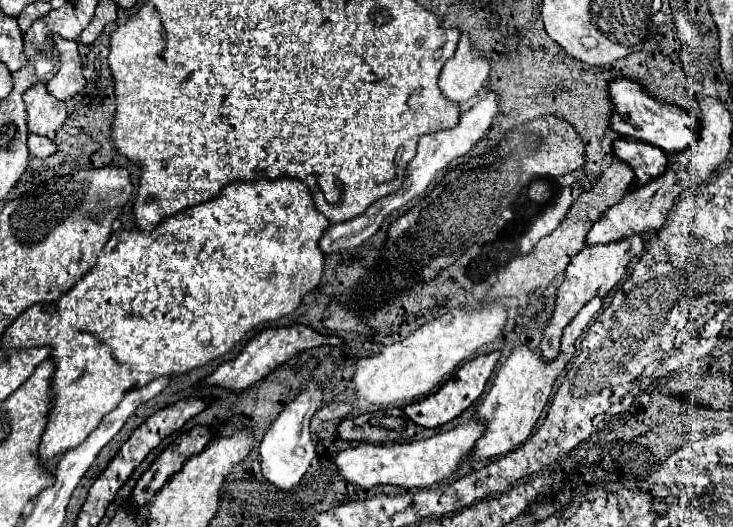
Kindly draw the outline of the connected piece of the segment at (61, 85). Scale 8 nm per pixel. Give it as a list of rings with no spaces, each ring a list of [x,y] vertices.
[[[58,34],[53,36],[55,50],[59,54],[59,74],[47,82],[47,90],[57,100],[69,100],[83,90],[85,78],[81,74],[81,58],[77,52],[77,42],[67,40]]]

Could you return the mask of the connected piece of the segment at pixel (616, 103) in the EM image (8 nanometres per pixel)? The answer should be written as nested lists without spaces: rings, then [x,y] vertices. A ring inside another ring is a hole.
[[[617,76],[617,80],[609,80],[609,98],[613,100],[613,120],[609,124],[611,130],[621,136],[629,136],[647,144],[655,144],[665,152],[681,152],[689,148],[699,136],[699,120],[687,114],[683,108],[675,104],[667,104],[647,92],[647,88],[635,78]]]

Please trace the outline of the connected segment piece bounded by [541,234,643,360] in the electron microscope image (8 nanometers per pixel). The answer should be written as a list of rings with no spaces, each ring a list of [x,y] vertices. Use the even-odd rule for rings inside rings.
[[[629,236],[625,240],[615,240],[609,244],[595,244],[595,246],[585,246],[567,266],[565,270],[565,282],[557,290],[557,302],[553,310],[553,318],[549,320],[549,326],[545,328],[545,336],[541,340],[541,354],[545,360],[553,360],[559,354],[559,340],[565,330],[565,326],[577,316],[577,312],[593,298],[601,296],[605,298],[607,292],[623,278],[627,264],[631,258],[639,256],[643,252],[643,236]]]

